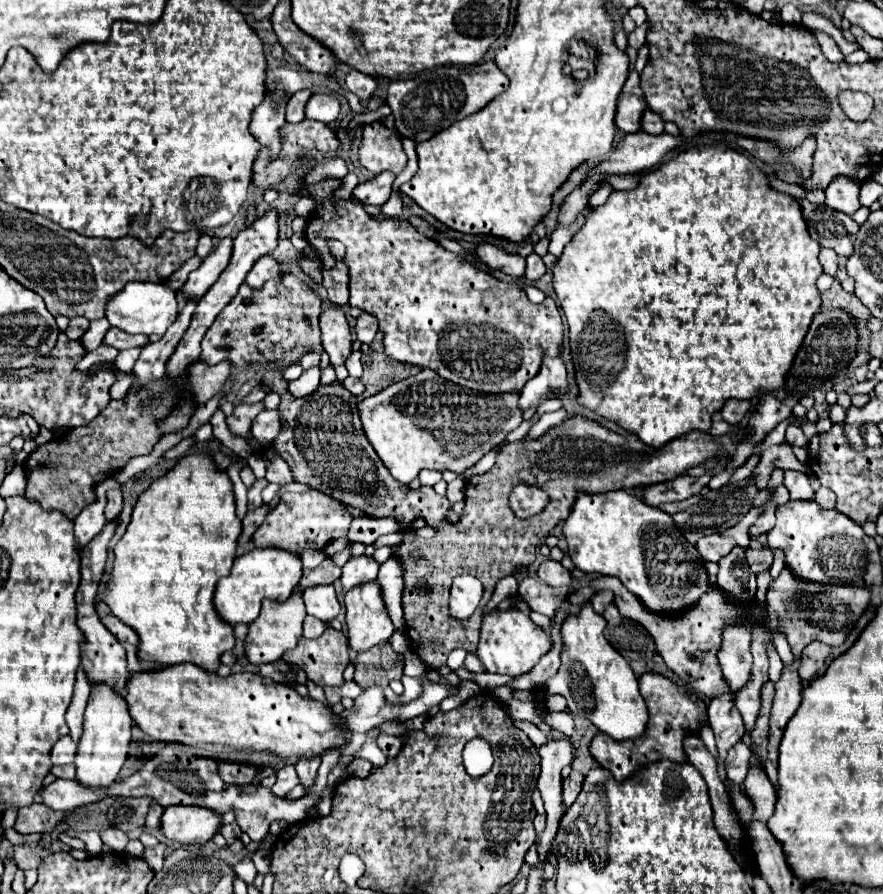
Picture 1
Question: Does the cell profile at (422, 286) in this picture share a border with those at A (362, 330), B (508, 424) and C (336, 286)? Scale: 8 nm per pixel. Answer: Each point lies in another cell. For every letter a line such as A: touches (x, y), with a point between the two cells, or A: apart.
A: touches (374, 316)
B: touches (467, 387)
C: touches (348, 281)

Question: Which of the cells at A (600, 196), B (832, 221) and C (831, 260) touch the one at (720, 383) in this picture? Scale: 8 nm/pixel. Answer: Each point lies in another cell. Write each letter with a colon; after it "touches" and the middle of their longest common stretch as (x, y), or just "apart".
A: touches (605, 200)
B: touches (807, 225)
C: touches (819, 260)

